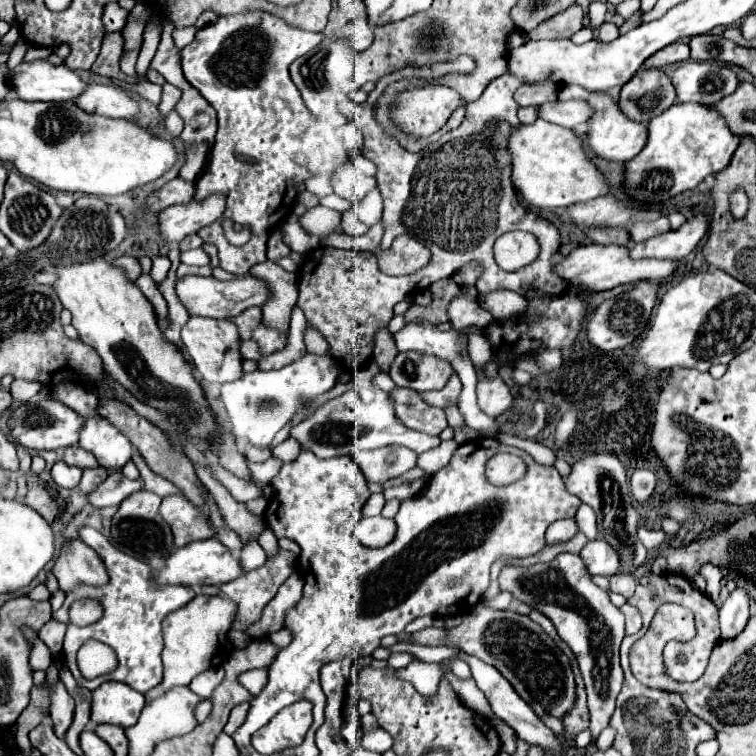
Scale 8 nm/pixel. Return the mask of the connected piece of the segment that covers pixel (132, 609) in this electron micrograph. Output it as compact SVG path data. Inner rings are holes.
M89 525L79 527L79 537L81 537L83 543L87 543L91 549L95 549L97 555L105 561L105 567L107 567L111 579L103 587L85 587L85 589L77 587L75 591L67 593L63 607L53 615L57 621L67 625L65 643L63 643L63 653L65 653L67 667L73 673L73 677L77 679L77 683L81 687L91 689L91 691L97 689L105 681L123 681L123 683L131 685L135 691L147 693L151 687L155 687L163 679L161 621L165 619L167 613L187 605L195 597L195 591L187 585L159 585L153 579L153 571L147 563L143 563L143 561L139 561L131 555L125 555L123 551L113 547L101 531L97 531ZM83 599L99 601L103 605L103 617L97 623L79 627L79 625L73 625L69 621L69 609L75 601L83 601ZM87 639L97 639L101 643L107 643L111 649L115 649L117 659L119 659L119 665L117 665L115 671L111 671L107 675L101 675L97 679L85 679L81 675L75 655Z

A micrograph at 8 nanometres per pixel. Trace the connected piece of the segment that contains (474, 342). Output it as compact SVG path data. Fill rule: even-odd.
M476 326L470 327L468 352L476 367L489 362L493 355L489 341L485 336L478 333Z

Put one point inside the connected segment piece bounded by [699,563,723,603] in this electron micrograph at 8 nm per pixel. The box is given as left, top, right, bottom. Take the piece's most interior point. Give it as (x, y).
(712, 574)

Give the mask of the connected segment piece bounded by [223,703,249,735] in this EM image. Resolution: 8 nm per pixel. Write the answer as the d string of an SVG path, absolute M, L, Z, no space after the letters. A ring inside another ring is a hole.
M241 703L241 705L237 705L237 707L231 711L229 721L227 721L227 725L223 727L223 731L225 731L227 735L231 735L231 733L237 729L237 725L243 723L243 719L245 719L245 715L247 715L247 707L249 707L249 703Z

